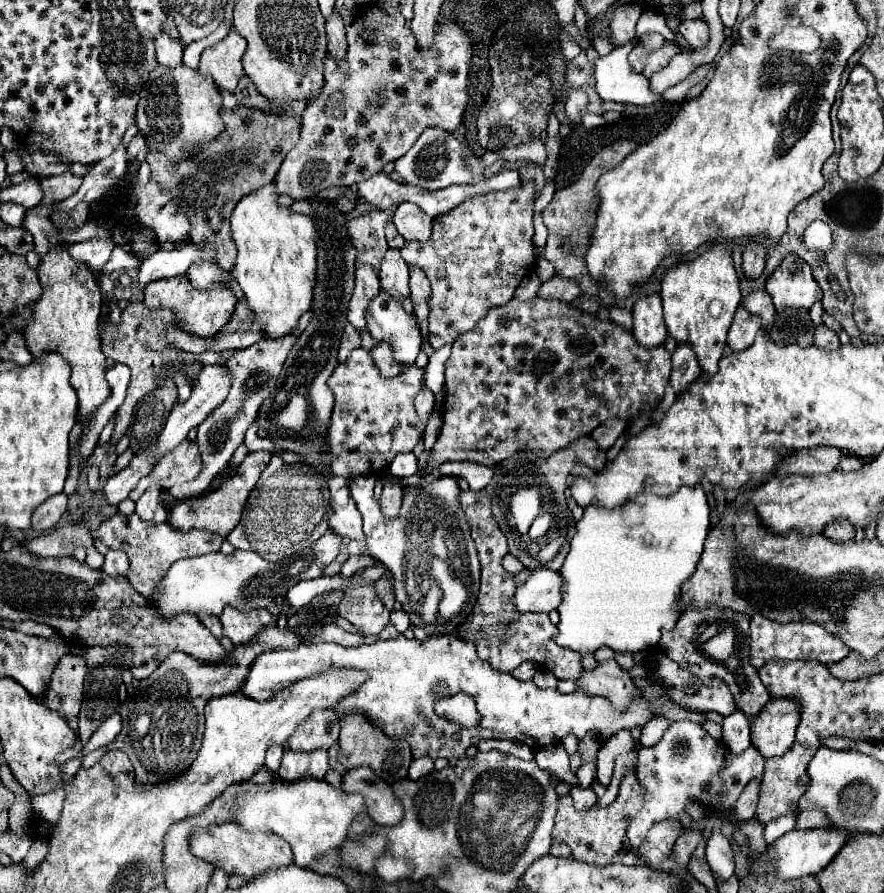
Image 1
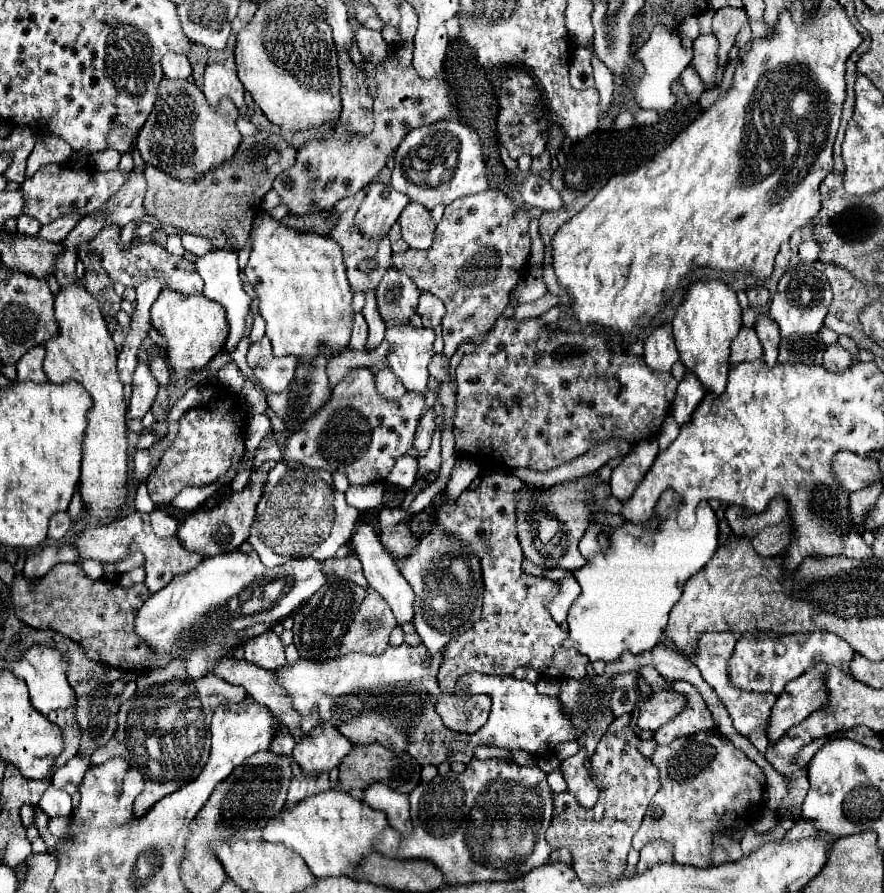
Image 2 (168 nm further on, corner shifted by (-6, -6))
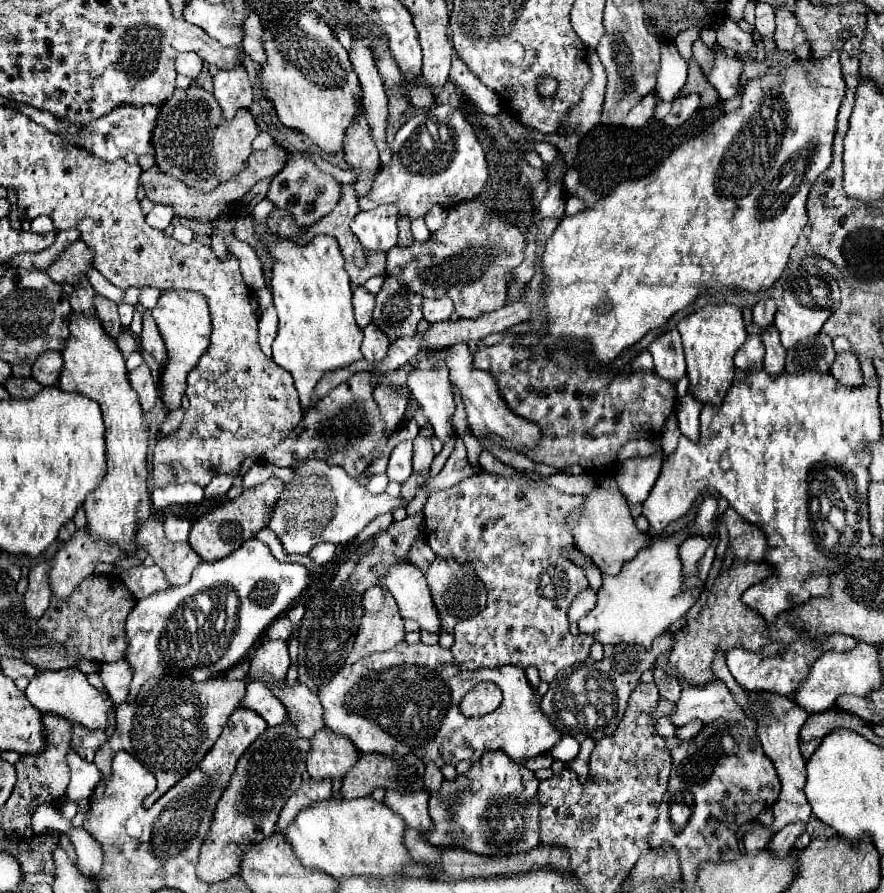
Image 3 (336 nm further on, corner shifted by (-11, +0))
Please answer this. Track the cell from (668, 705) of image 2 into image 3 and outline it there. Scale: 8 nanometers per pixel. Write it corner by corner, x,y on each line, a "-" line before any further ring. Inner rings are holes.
709,681
707,685
683,685
681,699
675,703
675,711
667,715
667,719
681,727
693,719
703,723
711,723
717,719
739,721
747,717
747,713
733,701
731,691
721,681

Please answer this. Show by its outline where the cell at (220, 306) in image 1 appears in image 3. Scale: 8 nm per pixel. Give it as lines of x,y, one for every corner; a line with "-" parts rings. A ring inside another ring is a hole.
163,291
151,313
167,349
167,363
161,371
161,399
169,409
177,409
181,407
181,397
187,387
187,373
197,365
199,357
211,343
211,313
207,297
187,291

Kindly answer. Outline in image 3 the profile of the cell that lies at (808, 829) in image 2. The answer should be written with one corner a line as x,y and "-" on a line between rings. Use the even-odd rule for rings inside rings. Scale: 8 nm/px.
791,823
787,827
783,827
769,843
769,849
777,855
789,855
795,841
805,833
807,829
807,823

